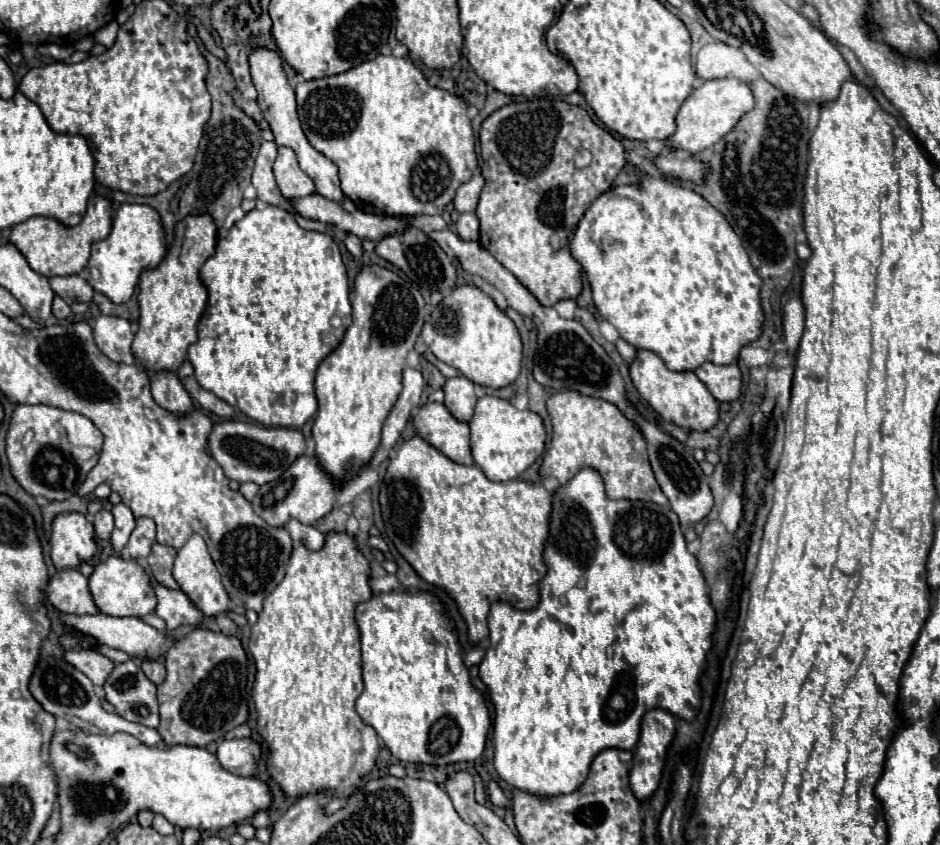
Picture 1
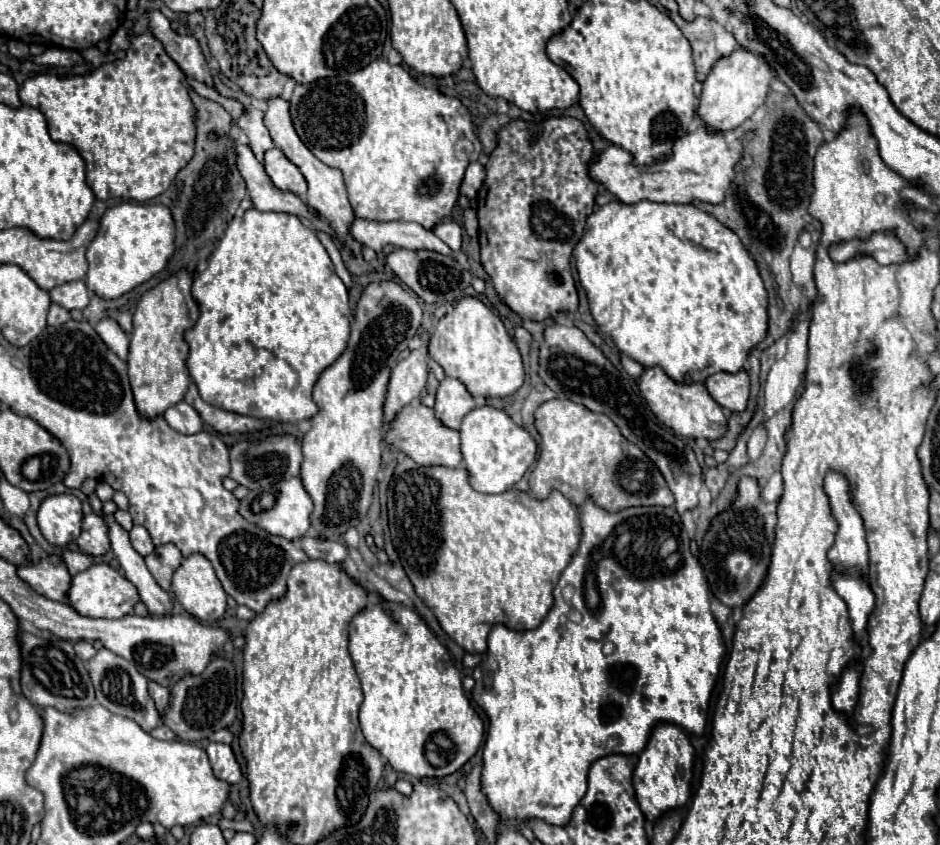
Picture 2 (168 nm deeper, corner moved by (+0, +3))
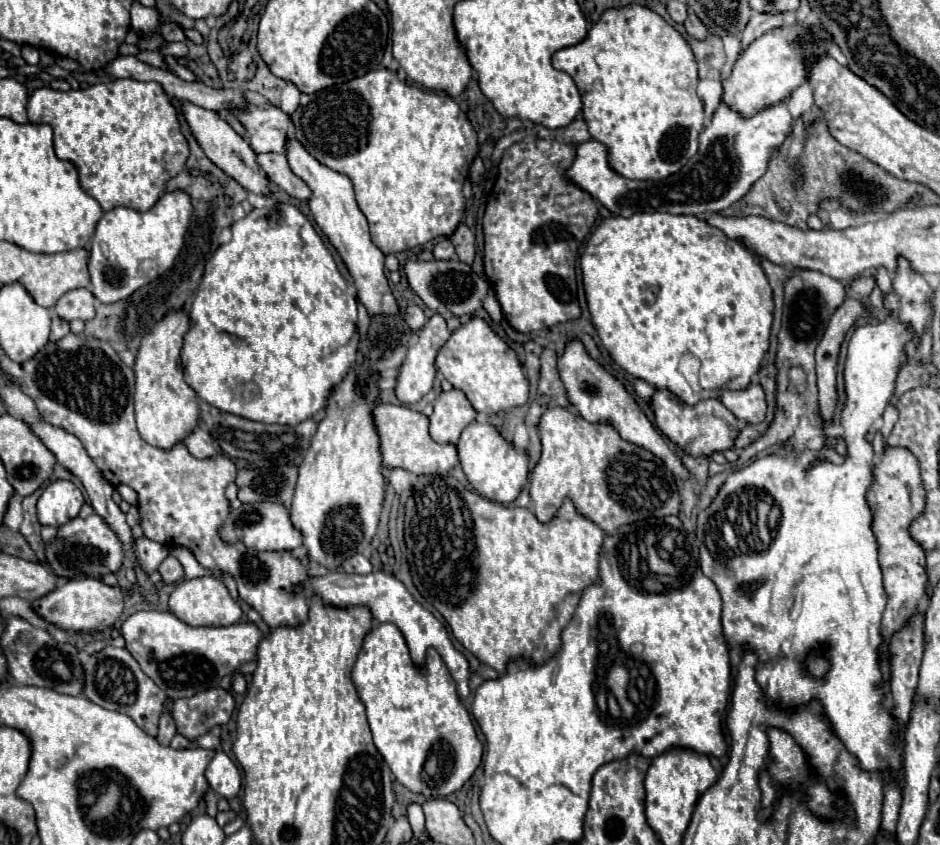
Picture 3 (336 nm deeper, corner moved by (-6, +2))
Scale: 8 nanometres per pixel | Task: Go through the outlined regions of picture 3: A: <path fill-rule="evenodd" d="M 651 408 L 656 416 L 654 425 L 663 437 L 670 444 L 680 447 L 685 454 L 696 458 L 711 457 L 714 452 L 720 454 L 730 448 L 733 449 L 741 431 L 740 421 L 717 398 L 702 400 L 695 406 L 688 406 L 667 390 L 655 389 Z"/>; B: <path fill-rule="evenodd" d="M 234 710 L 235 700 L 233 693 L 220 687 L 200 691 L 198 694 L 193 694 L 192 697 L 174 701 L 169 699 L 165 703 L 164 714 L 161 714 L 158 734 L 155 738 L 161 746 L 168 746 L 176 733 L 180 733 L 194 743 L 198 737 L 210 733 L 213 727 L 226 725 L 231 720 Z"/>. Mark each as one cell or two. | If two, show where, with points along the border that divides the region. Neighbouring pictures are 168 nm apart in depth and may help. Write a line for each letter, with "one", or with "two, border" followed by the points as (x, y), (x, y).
A: one
B: two, border (173, 701), (170, 714), (177, 732)

